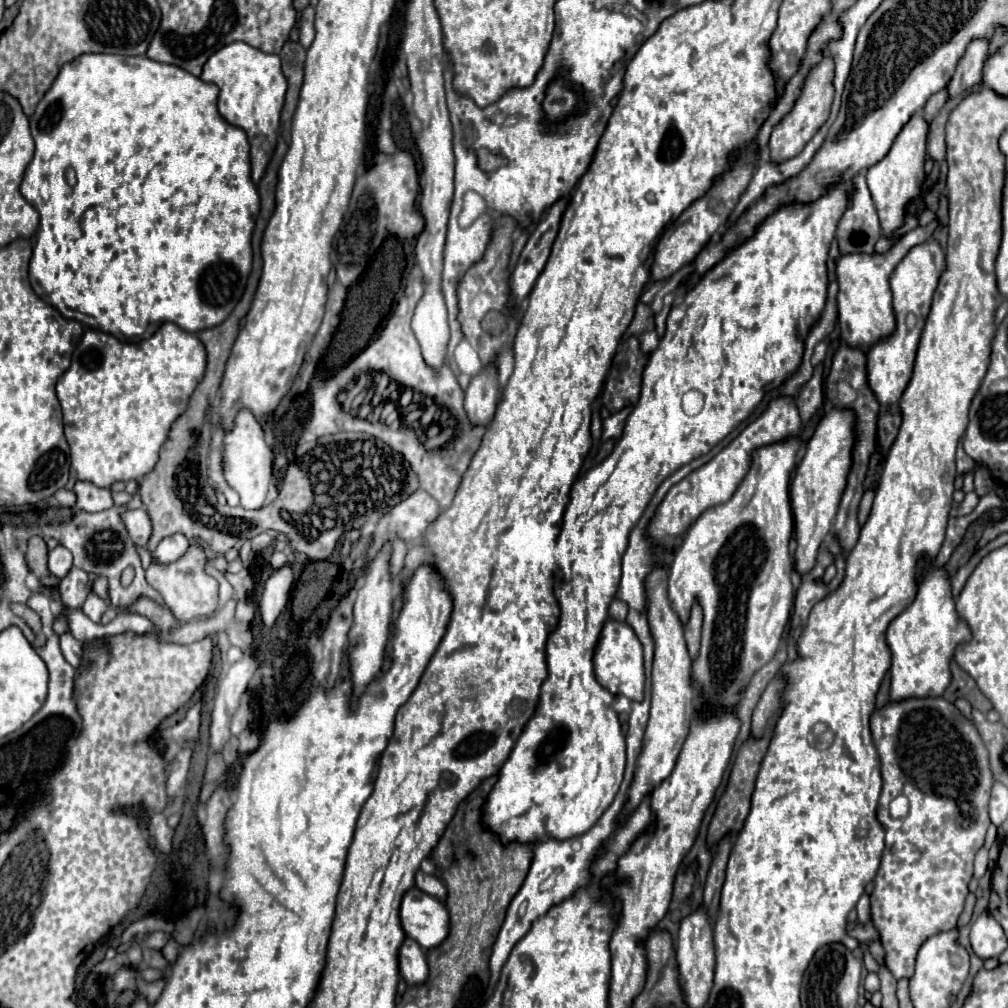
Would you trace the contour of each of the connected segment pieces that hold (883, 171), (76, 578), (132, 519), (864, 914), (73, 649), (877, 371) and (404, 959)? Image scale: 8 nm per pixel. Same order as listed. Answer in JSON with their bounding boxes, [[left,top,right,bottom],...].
[[866,112,928,238],[60,568,90,608],[122,508,152,548],[856,894,870,924],[60,634,86,668],[866,240,946,406],[400,938,428,986]]

